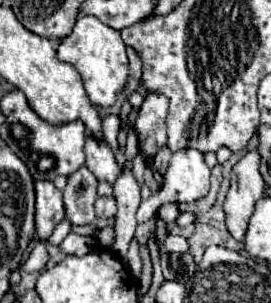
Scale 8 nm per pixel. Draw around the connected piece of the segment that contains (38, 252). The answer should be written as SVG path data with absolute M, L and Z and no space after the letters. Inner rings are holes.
M35 237L35 247L33 247L33 251L31 251L27 263L23 265L23 271L27 271L27 273L37 273L37 271L41 271L41 269L45 267L47 259L49 259L49 257L47 257L45 243Z

